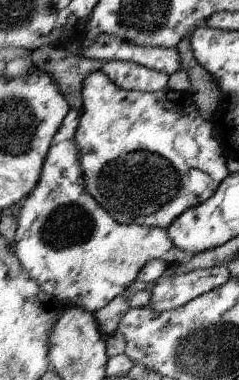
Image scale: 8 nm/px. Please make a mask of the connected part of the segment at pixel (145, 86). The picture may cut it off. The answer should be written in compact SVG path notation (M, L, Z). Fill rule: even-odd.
M112 60L104 64L104 72L119 88L126 91L157 92L167 87L169 75L136 62Z

